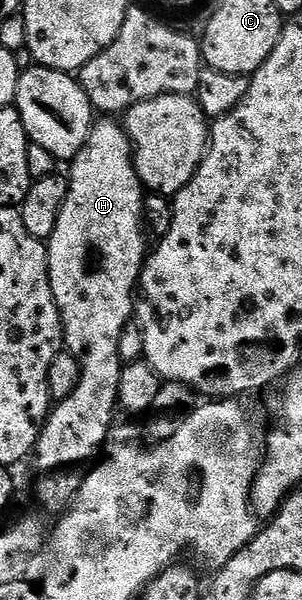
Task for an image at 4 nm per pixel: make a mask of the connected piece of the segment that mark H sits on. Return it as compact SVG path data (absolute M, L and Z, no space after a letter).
M99 121L92 125L81 152L70 159L71 174L67 178L65 204L57 216L57 228L53 228L50 238L45 242L49 280L63 321L63 340L80 369L77 388L48 413L43 431L39 434L39 442L33 451L33 463L39 473L35 478L35 498L54 516L62 515L71 505L83 483L85 467L96 461L108 441L107 433L111 430L111 417L117 411L119 381L124 368L124 363L119 360L121 332L136 313L135 290L137 294L145 259L149 254L149 246L147 250L147 242L143 239L145 187L135 171L131 142L127 138L126 129L120 123L119 126L115 123L118 121Z

